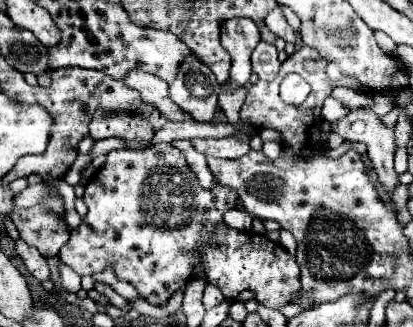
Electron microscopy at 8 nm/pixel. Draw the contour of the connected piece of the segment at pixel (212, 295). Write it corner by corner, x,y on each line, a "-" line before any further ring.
208,284
206,286
206,290
204,290
204,306
206,306
206,310
210,310
212,306
216,306
216,304
220,304
222,300
224,300
224,296
222,296
222,292
218,290
218,288
214,288
212,284

